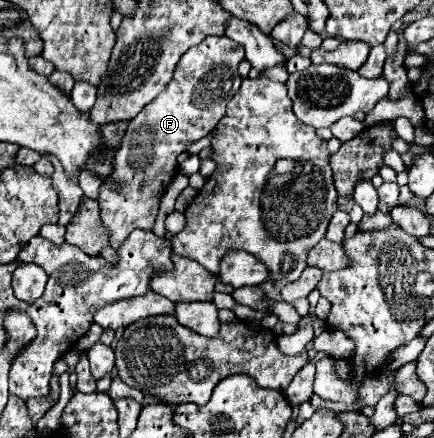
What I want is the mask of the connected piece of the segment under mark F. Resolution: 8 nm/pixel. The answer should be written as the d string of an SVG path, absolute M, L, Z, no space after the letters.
M228 36L204 38L180 58L168 88L130 120L122 146L116 152L112 172L102 182L98 198L102 226L108 230L114 250L132 230L154 228L160 198L178 172L178 154L216 128L226 112L228 100L240 88L242 76L238 74L238 64L242 58L244 48L236 46Z

